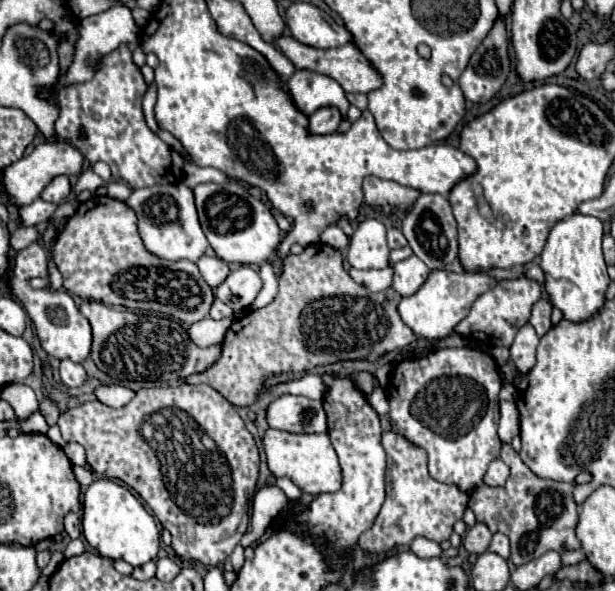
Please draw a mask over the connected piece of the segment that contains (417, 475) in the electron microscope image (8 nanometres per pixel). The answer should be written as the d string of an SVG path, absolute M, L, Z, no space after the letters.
M396 432L382 434L382 446L388 454L386 466L386 502L370 530L360 536L360 548L366 552L388 552L394 546L406 546L416 536L424 536L434 542L448 540L452 526L462 518L468 494L460 492L456 486L436 482L428 474L428 456L416 444L410 444L404 436Z

